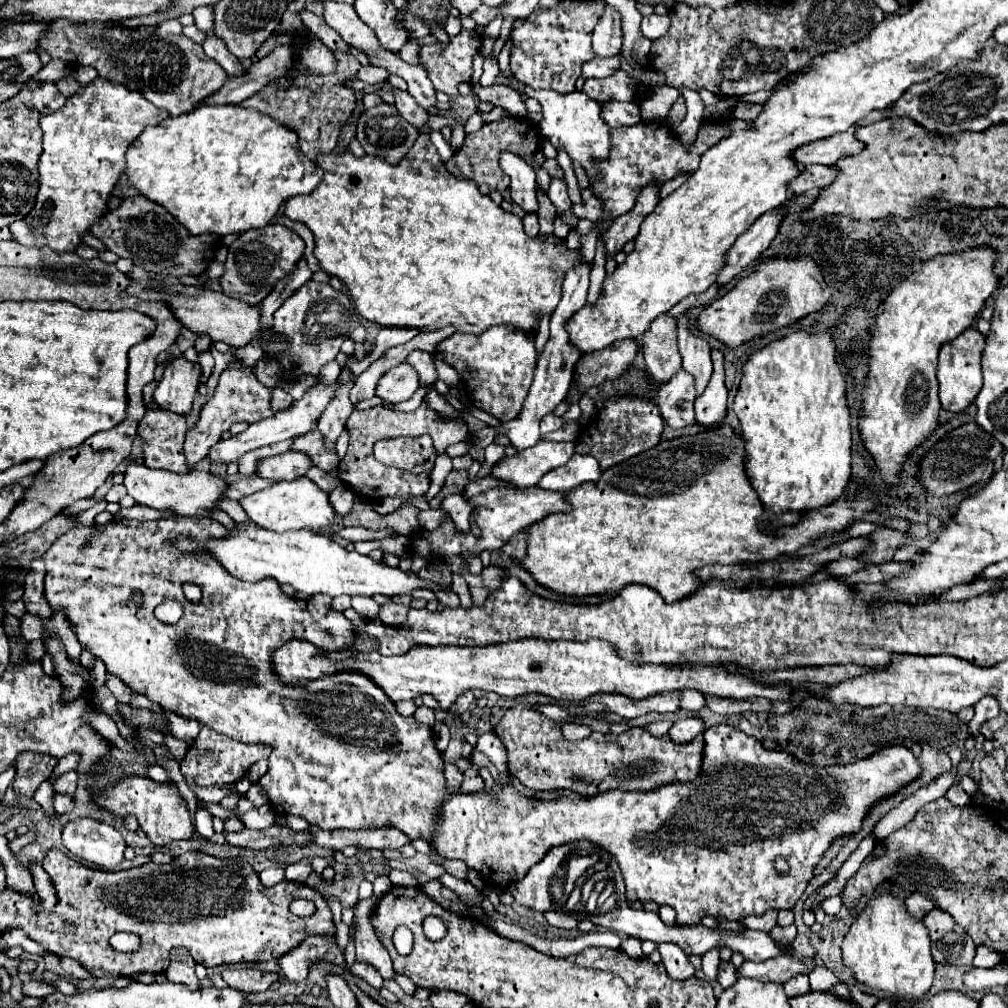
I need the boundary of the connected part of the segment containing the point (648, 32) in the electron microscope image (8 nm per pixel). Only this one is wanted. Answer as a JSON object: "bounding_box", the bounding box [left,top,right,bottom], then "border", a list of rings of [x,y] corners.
{"bounding_box":[641,14,669,40],"border":[[[657,14],[643,16],[641,32],[643,32],[645,38],[657,40],[657,38],[661,38],[665,34],[665,30],[669,30],[669,14],[665,14],[665,16],[657,16]]]}

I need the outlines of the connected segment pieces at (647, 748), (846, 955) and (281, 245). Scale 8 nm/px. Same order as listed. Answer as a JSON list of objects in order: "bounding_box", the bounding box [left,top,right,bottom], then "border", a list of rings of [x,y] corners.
[{"bounding_box":[493,704,703,796],"border":[[[517,704],[509,710],[505,710],[501,722],[493,726],[493,732],[499,736],[507,750],[507,770],[513,778],[517,778],[525,788],[529,790],[573,790],[581,796],[597,796],[609,790],[653,790],[661,784],[669,782],[693,782],[699,774],[701,766],[701,754],[703,754],[703,734],[693,738],[687,744],[675,744],[665,734],[661,738],[651,736],[645,728],[629,728],[623,734],[601,734],[593,732],[593,736],[579,740],[579,742],[567,742],[563,740],[561,726],[553,720],[547,720],[537,708]]]},{"bounding_box":[841,892,935,998],"border":[[[885,892],[881,896],[869,898],[867,906],[855,918],[849,932],[845,934],[841,948],[843,948],[843,962],[845,962],[845,966],[849,966],[853,970],[857,982],[871,986],[873,990],[883,990],[883,992],[889,992],[893,996],[915,996],[915,998],[919,998],[919,996],[925,996],[931,988],[935,962],[931,956],[931,948],[929,948],[929,930],[925,928],[925,924],[921,920],[907,914],[905,900],[895,896],[895,894]]]},{"bounding_box":[219,224,305,306],"border":[[[269,224],[265,230],[249,230],[249,234],[241,234],[229,246],[225,272],[219,278],[221,292],[229,298],[247,302],[249,306],[259,306],[259,302],[271,294],[275,284],[297,268],[297,262],[303,256],[303,248],[305,242],[293,230],[281,224]]]}]

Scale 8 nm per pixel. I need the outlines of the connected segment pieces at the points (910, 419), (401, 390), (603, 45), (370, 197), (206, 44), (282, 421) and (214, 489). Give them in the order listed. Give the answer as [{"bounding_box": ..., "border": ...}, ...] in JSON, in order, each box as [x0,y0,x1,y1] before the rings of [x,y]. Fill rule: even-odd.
[{"bounding_box":[859,250,999,486],"border":[[[965,250],[965,254],[941,254],[923,264],[923,268],[905,278],[883,302],[869,340],[869,372],[863,388],[863,406],[859,410],[859,434],[865,450],[873,456],[885,484],[897,486],[899,474],[909,454],[921,446],[939,424],[937,396],[937,356],[943,344],[969,328],[985,306],[985,300],[997,290],[999,280],[993,274],[993,250]]]},{"bounding_box":[375,362,417,404],"border":[[[403,362],[401,366],[395,366],[379,378],[375,396],[379,396],[385,402],[397,404],[409,400],[417,388],[417,372],[413,372],[413,368]]]},{"bounding_box":[593,6,621,58],"border":[[[607,6],[593,30],[593,52],[601,58],[617,56],[621,50],[621,42],[621,14],[615,8]]]},{"bounding_box":[283,132,577,334],"border":[[[421,132],[419,138],[415,140],[415,146],[403,156],[403,160],[397,166],[391,166],[389,162],[383,162],[381,158],[373,156],[363,156],[357,158],[349,150],[345,152],[329,152],[329,154],[319,154],[313,160],[321,170],[323,170],[323,180],[313,190],[309,196],[293,196],[287,200],[283,214],[289,220],[305,224],[313,236],[315,236],[315,258],[319,260],[319,266],[331,274],[337,276],[345,286],[349,288],[349,294],[357,306],[357,312],[371,322],[377,322],[381,326],[391,326],[391,328],[445,328],[445,326],[455,326],[457,332],[467,332],[467,334],[483,334],[489,326],[495,324],[511,324],[517,326],[525,332],[533,330],[533,326],[539,322],[541,316],[551,314],[557,308],[557,302],[561,300],[561,282],[563,276],[569,268],[577,266],[577,250],[569,250],[565,246],[565,240],[559,240],[557,236],[549,236],[543,240],[539,238],[529,238],[523,230],[521,218],[517,218],[511,212],[503,212],[489,196],[481,194],[477,190],[477,184],[473,180],[457,180],[453,174],[449,174],[437,154],[437,148],[431,144],[429,134]]]},{"bounding_box":[203,32,245,76],"border":[[[207,32],[205,40],[203,40],[203,50],[209,58],[213,58],[219,66],[223,66],[227,70],[229,76],[237,76],[241,72],[245,72],[245,68],[239,64],[237,58],[233,58],[233,54],[227,50],[225,42],[221,38],[217,38],[213,32]]]},{"bounding_box":[209,382,337,462],"border":[[[317,382],[315,386],[311,386],[303,398],[299,400],[293,400],[293,404],[287,408],[287,410],[281,410],[281,412],[275,412],[271,418],[265,418],[265,420],[259,420],[259,422],[253,422],[249,424],[249,428],[241,434],[235,434],[231,436],[229,440],[219,440],[217,446],[211,448],[209,452],[209,460],[211,462],[237,462],[239,456],[255,450],[255,448],[261,448],[261,446],[267,446],[267,444],[275,444],[279,440],[289,440],[289,438],[295,438],[295,436],[301,436],[301,434],[307,434],[309,430],[315,428],[317,420],[321,418],[323,410],[327,408],[327,404],[333,400],[335,396],[335,390],[337,390],[337,382],[335,384],[321,384]]]},{"bounding_box":[123,464,227,516],"border":[[[129,464],[123,484],[127,488],[127,494],[133,496],[137,504],[157,510],[173,510],[181,516],[207,516],[211,510],[215,510],[215,504],[223,498],[223,490],[227,486],[211,472],[191,470],[187,474],[173,474],[167,470],[151,470],[143,464]]]}]

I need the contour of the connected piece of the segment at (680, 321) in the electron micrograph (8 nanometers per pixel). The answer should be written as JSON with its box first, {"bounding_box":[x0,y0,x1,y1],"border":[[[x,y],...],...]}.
{"bounding_box":[677,316,713,396],"border":[[[687,316],[677,318],[677,338],[679,338],[679,352],[683,358],[683,368],[693,374],[697,396],[703,394],[711,374],[713,374],[713,362],[711,362],[711,350],[707,340],[693,332]]]}

